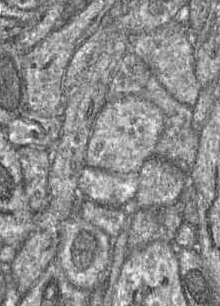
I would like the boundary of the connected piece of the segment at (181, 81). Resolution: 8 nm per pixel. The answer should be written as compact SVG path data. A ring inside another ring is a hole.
M169 22L151 32L133 36L128 51L135 53L149 67L174 99L192 107L202 87L195 75L194 49L190 37L187 25Z

